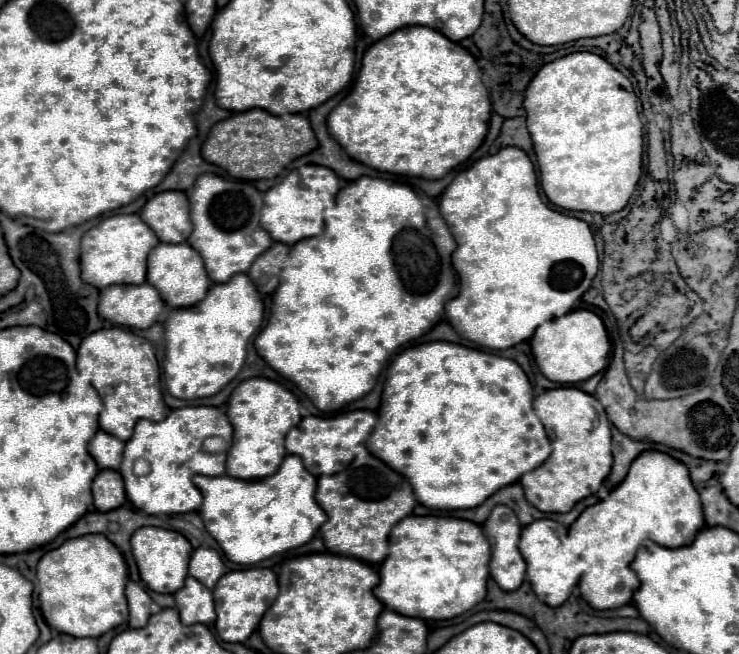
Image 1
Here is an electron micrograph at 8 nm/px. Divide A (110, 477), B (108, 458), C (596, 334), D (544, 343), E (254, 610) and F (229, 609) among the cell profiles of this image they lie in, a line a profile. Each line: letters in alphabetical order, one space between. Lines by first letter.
A
B
C D
E F

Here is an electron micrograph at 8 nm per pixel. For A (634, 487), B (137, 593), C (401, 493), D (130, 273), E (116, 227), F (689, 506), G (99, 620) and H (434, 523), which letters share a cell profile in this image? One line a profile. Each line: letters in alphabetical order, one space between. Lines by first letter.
A F
B
C
D E
G
H

